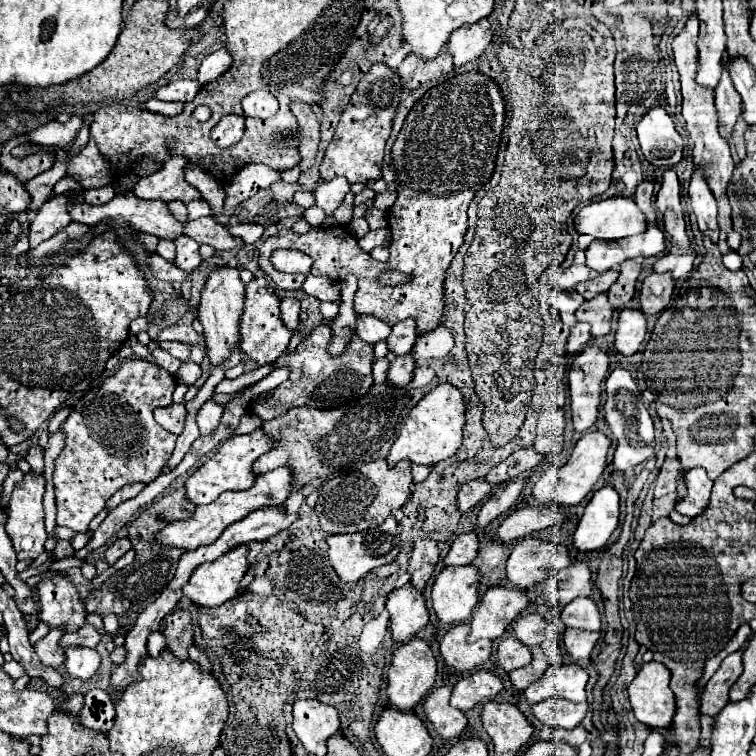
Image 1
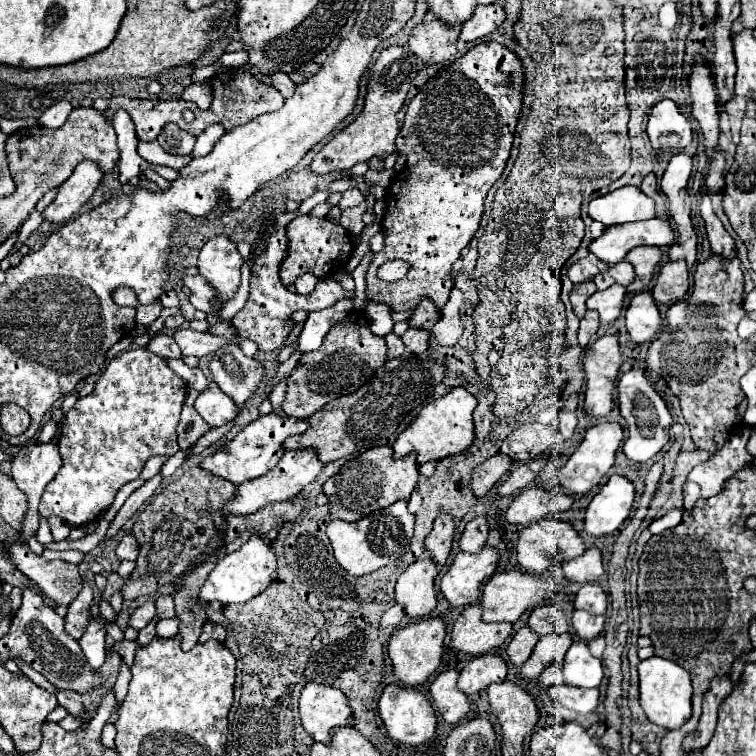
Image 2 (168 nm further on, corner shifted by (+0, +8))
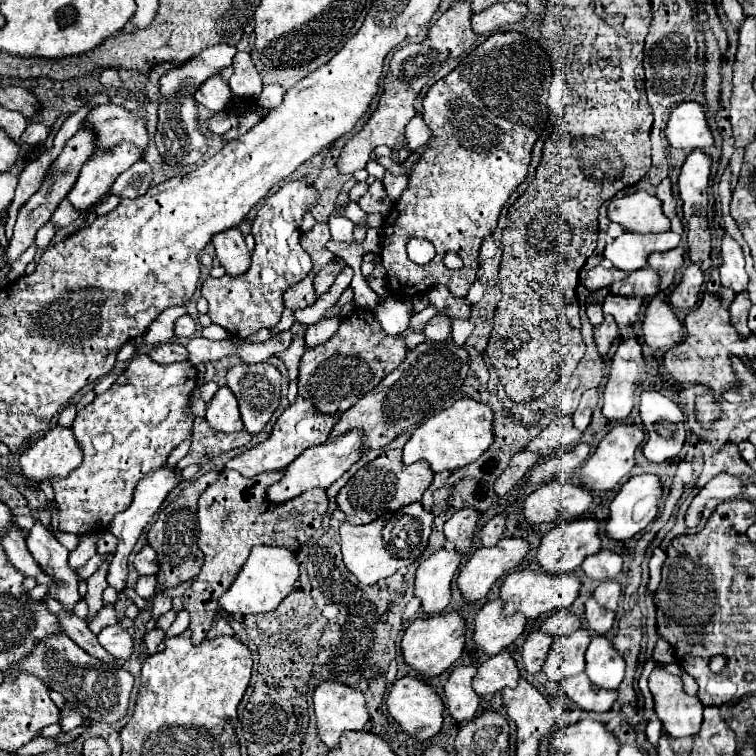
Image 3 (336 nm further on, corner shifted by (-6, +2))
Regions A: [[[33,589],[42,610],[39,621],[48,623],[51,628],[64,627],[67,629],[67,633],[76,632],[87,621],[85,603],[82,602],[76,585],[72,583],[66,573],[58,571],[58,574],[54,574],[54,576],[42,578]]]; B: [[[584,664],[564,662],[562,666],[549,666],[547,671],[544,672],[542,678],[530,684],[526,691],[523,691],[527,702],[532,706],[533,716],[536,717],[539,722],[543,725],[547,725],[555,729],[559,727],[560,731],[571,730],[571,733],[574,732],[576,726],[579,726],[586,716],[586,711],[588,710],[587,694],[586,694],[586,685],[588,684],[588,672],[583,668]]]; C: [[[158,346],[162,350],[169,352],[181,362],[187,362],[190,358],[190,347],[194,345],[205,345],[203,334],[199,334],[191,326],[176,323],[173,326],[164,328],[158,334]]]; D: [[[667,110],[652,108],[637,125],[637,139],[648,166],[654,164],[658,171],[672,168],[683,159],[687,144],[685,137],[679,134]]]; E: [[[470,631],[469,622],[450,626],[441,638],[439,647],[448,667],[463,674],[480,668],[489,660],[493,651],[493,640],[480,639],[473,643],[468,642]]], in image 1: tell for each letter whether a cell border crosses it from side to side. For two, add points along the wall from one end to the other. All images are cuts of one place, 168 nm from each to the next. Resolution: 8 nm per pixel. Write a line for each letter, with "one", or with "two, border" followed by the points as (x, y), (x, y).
A: one
B: two, border (585, 701), (574, 702), (564, 697), (553, 696), (537, 701), (532, 705)
C: two, border (159, 342), (162, 340), (175, 340), (183, 341), (191, 346)
D: one
E: one

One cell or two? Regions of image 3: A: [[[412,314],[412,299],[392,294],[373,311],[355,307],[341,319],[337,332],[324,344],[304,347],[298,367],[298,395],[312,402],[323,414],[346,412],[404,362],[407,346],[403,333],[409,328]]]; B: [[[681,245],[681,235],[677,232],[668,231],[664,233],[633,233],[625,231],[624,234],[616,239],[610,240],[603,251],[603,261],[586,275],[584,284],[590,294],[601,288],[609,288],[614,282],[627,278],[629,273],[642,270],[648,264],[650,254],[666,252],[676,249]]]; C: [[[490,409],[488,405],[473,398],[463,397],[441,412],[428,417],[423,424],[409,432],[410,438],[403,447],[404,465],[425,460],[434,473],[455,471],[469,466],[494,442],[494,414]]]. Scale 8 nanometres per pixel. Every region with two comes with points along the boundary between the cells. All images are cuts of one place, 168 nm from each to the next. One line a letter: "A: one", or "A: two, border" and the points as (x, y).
A: two, border (373, 311), (373, 315), (387, 333), (402, 334)
B: two, border (603, 259), (607, 258), (616, 267), (628, 273)
C: one

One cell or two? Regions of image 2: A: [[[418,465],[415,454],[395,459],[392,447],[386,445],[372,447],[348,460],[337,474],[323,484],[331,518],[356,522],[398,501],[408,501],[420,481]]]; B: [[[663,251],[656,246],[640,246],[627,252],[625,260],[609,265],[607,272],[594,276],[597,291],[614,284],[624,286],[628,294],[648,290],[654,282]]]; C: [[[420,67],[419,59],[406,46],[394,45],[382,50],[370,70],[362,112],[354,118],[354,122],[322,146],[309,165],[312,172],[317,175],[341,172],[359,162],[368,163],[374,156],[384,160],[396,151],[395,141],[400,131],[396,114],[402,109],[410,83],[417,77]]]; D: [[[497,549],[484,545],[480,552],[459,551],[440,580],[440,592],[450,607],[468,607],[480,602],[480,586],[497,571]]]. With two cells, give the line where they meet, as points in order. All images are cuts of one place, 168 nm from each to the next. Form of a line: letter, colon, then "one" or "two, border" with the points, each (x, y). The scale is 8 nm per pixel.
A: one
B: two, border (625, 260), (632, 266), (634, 273), (634, 278), (625, 287)
C: one
D: one

